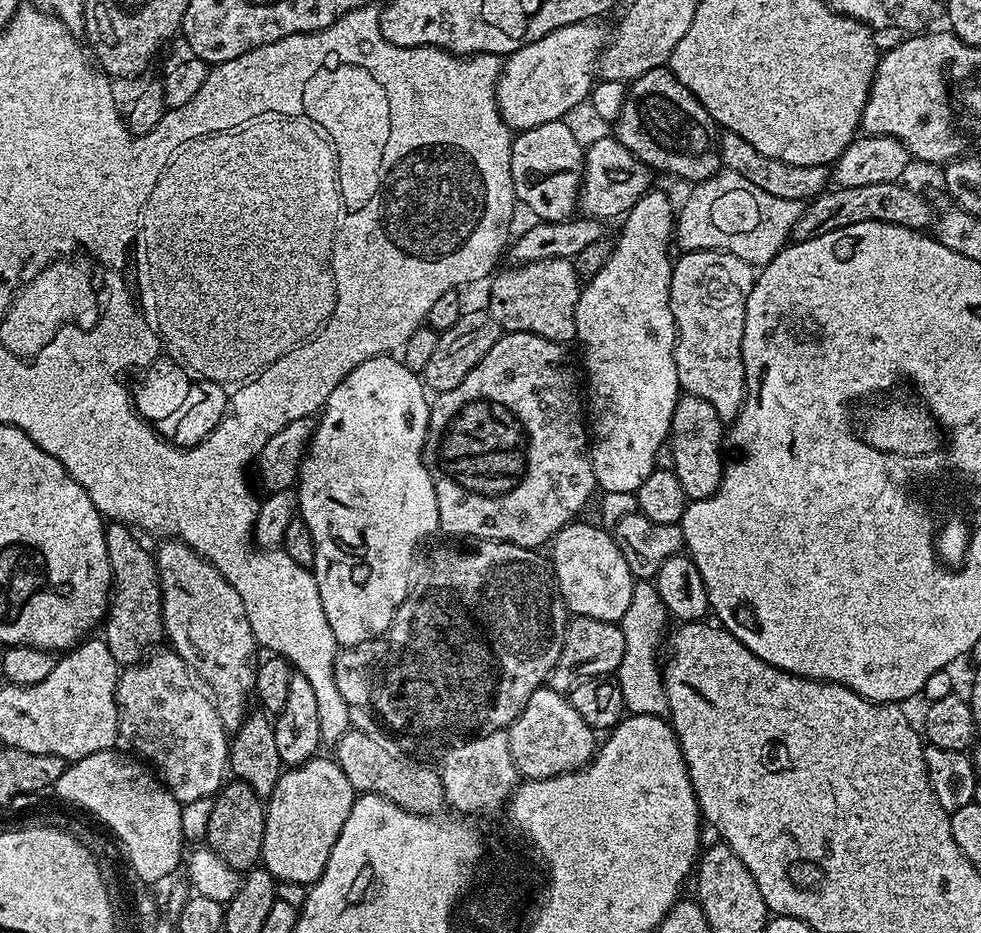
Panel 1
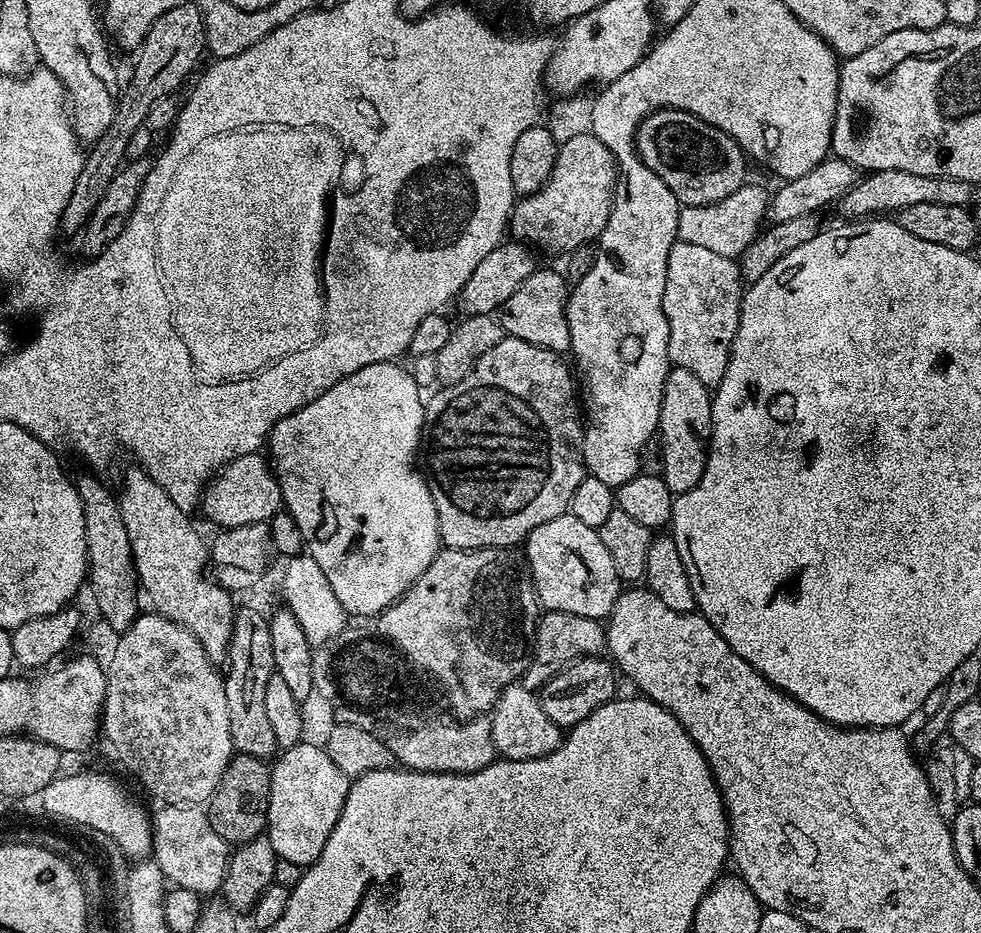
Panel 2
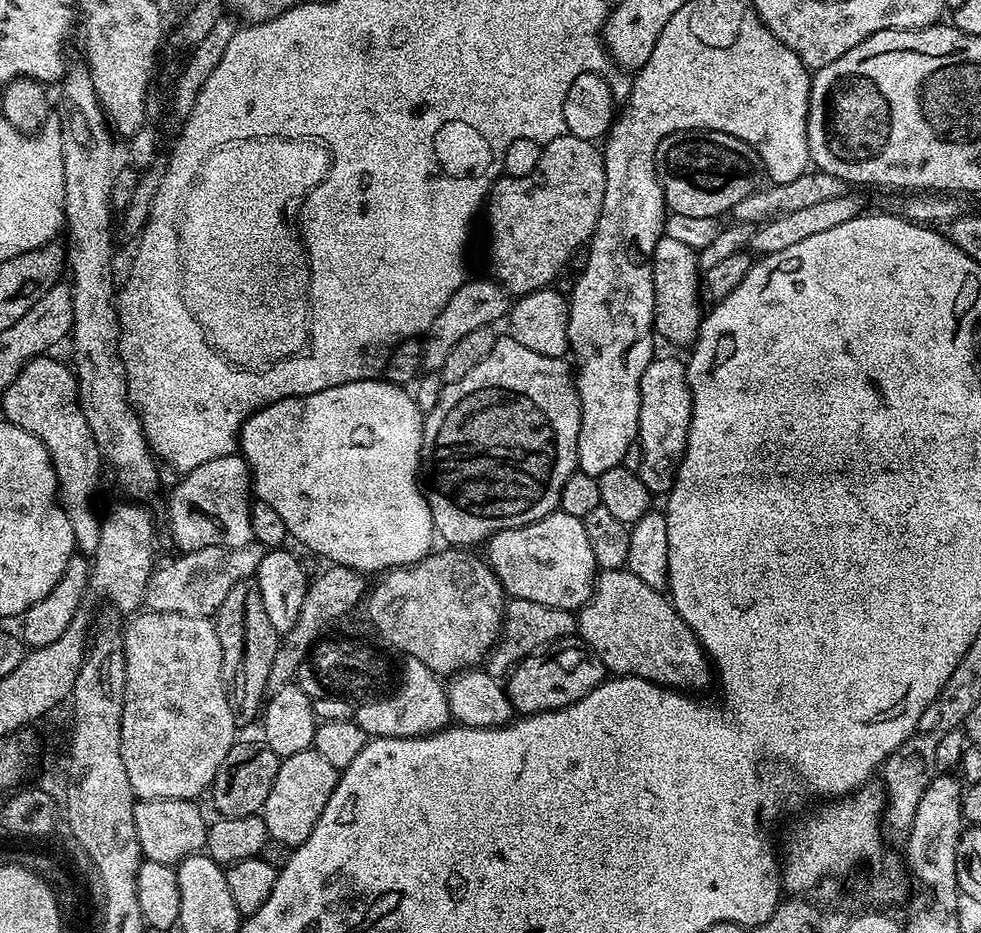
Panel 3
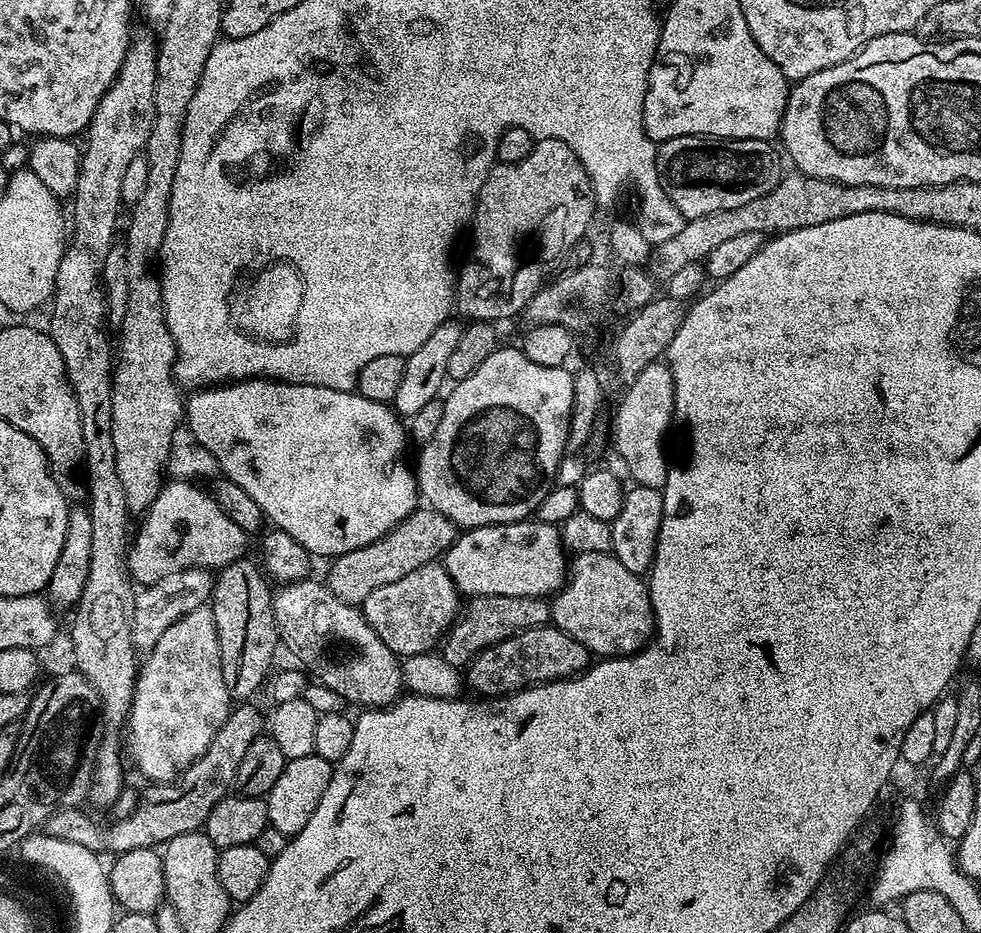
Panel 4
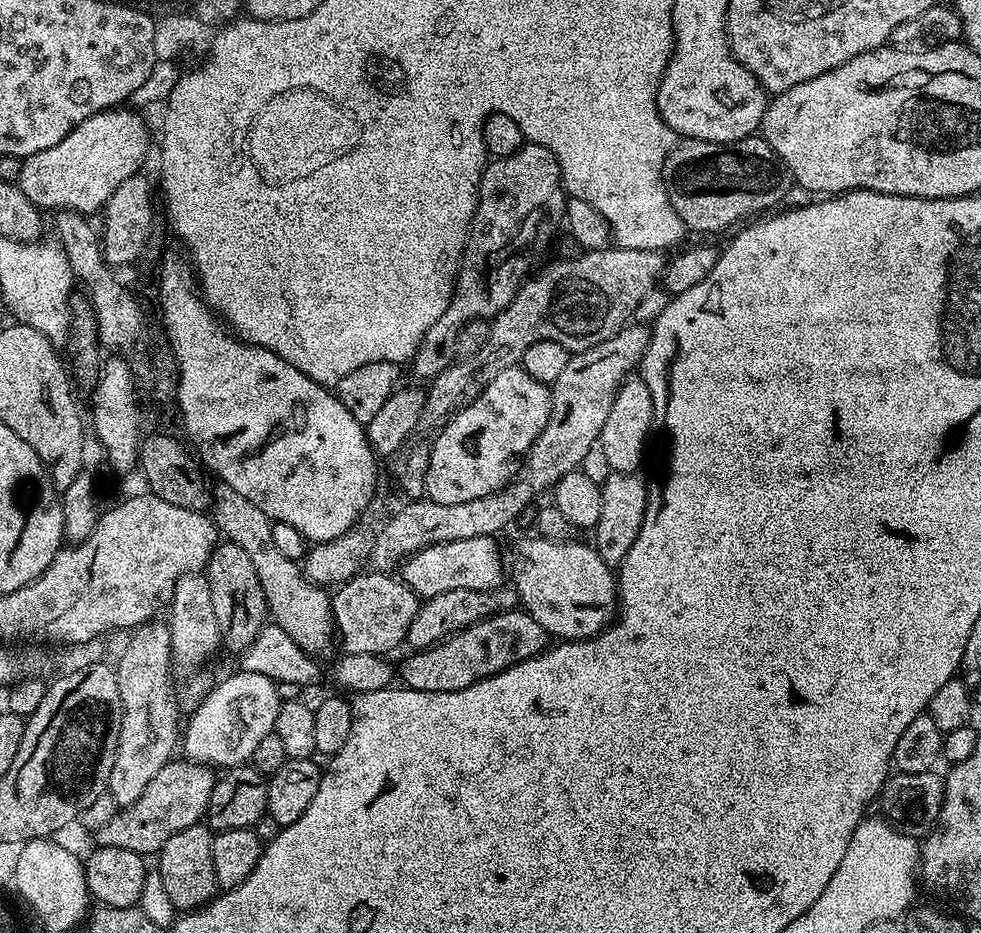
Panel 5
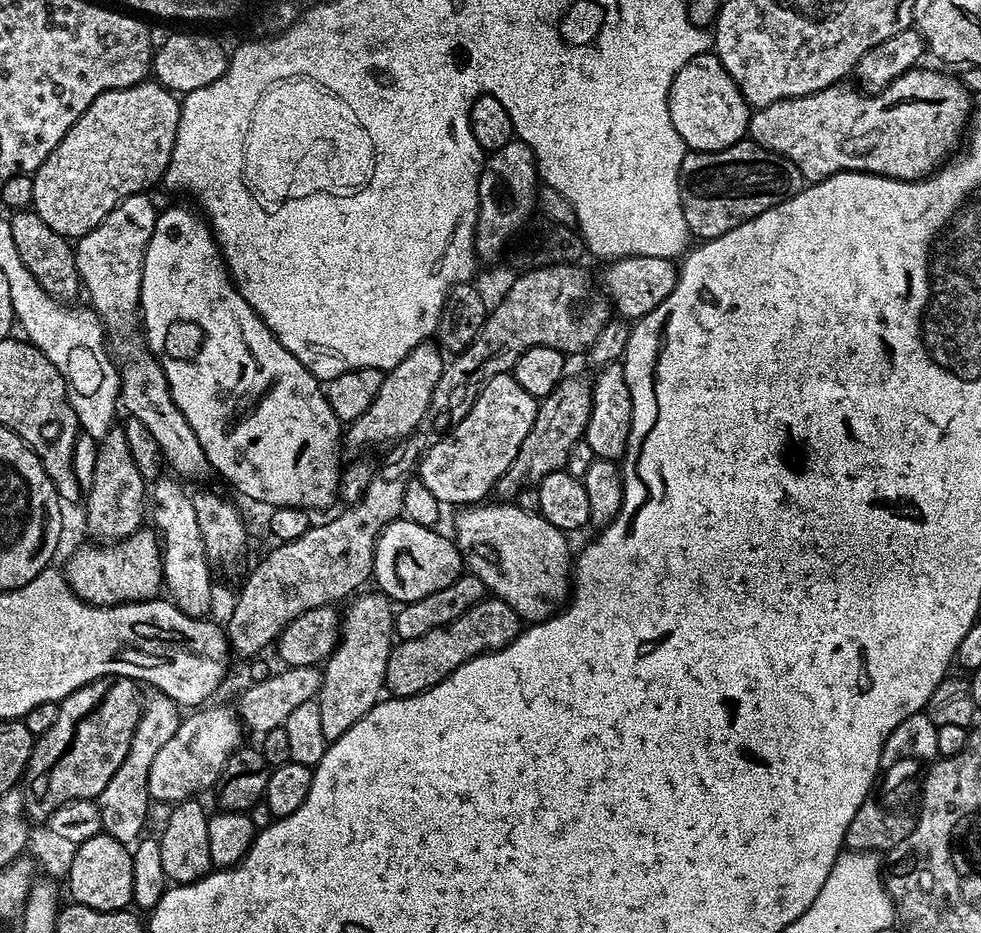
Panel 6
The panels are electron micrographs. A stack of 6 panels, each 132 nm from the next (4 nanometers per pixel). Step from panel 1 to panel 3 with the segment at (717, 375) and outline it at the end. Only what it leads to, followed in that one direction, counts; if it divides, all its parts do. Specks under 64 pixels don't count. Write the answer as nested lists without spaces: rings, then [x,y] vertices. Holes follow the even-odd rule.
[[[666,234],[661,236],[652,255],[652,277],[656,311],[655,335],[661,341],[669,340],[672,344],[695,344],[702,321],[702,276],[697,249],[686,246],[686,242],[677,242]]]

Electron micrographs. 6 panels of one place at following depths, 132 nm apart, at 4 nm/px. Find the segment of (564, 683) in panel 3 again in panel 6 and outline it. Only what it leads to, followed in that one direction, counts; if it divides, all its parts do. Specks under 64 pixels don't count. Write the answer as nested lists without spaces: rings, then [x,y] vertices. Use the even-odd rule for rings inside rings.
[[[485,598],[466,614],[454,618],[446,626],[438,626],[422,638],[410,638],[400,640],[393,647],[390,658],[386,662],[385,689],[393,697],[413,696],[419,692],[425,692],[438,682],[442,682],[458,666],[470,662],[475,656],[481,656],[483,652],[496,652],[499,648],[505,648],[522,631],[520,615],[509,604],[495,598]]]

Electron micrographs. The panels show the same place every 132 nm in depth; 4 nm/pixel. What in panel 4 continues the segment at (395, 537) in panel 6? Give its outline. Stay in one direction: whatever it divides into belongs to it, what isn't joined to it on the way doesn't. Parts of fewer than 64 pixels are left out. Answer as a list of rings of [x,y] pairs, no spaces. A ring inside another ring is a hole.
[[[537,518],[519,520],[509,524],[487,524],[481,528],[469,528],[461,531],[456,541],[442,557],[444,569],[455,582],[456,589],[465,597],[474,596],[538,596],[551,597],[560,591],[566,583],[570,567],[564,542],[560,538],[559,527],[554,523],[543,524]]]

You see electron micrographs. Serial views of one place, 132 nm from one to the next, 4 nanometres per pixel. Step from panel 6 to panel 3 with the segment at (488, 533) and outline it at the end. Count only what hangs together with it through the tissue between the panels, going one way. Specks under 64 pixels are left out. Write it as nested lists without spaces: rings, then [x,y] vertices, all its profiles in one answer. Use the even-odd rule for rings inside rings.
[[[609,568],[597,575],[592,596],[578,612],[578,636],[602,658],[605,669],[616,676],[637,676],[666,688],[693,690],[713,683],[714,668],[696,635],[686,626],[671,599],[661,589],[646,586],[633,572]]]

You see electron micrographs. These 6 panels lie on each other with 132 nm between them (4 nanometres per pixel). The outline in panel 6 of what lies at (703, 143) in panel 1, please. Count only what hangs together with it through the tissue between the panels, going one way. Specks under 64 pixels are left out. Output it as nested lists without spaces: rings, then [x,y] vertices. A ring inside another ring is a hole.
[[[751,139],[740,140],[734,146],[717,152],[689,151],[680,167],[680,197],[682,198],[682,214],[686,214],[686,226],[693,237],[701,241],[713,240],[738,226],[742,222],[750,222],[750,218],[758,218],[766,210],[778,206],[787,200],[793,192],[805,187],[804,175],[784,156],[753,144]]]

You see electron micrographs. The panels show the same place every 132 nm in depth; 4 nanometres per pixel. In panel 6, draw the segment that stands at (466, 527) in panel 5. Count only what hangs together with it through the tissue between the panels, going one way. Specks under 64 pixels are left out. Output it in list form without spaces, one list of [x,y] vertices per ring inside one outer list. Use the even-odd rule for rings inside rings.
[[[571,376],[561,380],[549,396],[539,401],[536,417],[526,438],[522,438],[518,454],[496,482],[494,492],[495,495],[500,495],[497,497],[501,501],[515,501],[521,491],[525,488],[535,488],[542,482],[542,478],[546,478],[546,474],[561,471],[574,444],[583,441],[592,409],[592,385],[587,379],[584,381]]]

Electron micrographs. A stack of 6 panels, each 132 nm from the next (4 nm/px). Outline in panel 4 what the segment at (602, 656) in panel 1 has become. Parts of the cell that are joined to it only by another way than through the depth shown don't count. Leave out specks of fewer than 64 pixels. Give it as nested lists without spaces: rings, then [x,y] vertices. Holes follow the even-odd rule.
[[[474,596],[463,605],[451,628],[442,637],[442,655],[450,666],[463,669],[482,650],[518,634],[522,630],[543,628],[552,619],[547,599],[538,596]]]

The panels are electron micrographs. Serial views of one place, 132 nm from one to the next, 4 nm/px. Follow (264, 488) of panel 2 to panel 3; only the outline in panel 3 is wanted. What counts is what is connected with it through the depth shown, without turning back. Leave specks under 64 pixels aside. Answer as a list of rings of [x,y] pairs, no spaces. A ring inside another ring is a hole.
[[[225,454],[222,458],[210,458],[210,462],[202,462],[202,466],[191,468],[179,477],[180,485],[172,492],[172,497],[168,500],[168,528],[172,531],[172,540],[177,544],[180,552],[193,552],[202,550],[206,546],[226,546],[227,548],[237,548],[253,543],[252,527],[250,526],[250,514],[252,513],[252,500],[254,489],[252,487],[252,474],[248,466],[248,461],[240,454]]]

